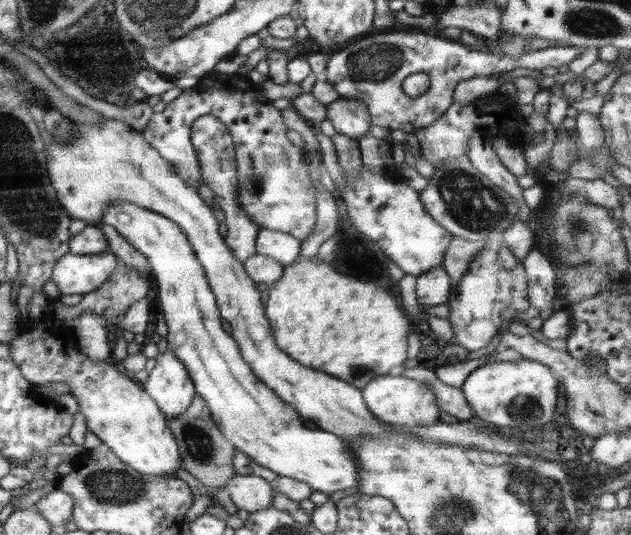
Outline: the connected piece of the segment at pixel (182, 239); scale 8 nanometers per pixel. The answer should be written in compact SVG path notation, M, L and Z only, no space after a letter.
M115 200L102 211L101 223L108 224L119 231L131 246L147 259L150 273L159 291L160 310L168 326L167 350L173 352L189 373L194 382L196 394L201 396L209 407L212 419L221 434L233 443L237 451L243 451L257 465L273 470L311 485L314 490L333 494L347 488L357 488L361 463L355 449L346 439L321 428L311 429L303 425L303 417L297 414L293 405L279 398L264 382L255 376L251 365L243 360L237 341L222 327L215 293L209 286L205 271L195 256L187 235L176 223L165 216L136 206L131 202Z

